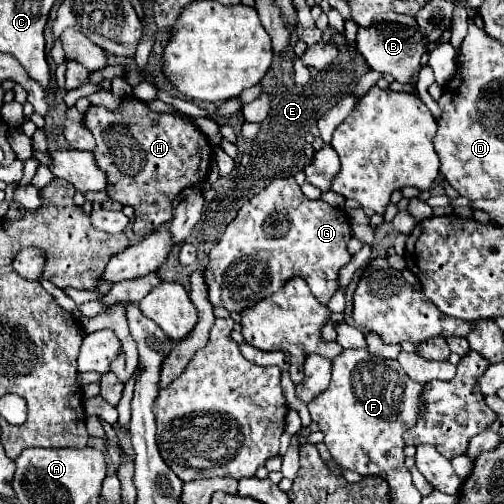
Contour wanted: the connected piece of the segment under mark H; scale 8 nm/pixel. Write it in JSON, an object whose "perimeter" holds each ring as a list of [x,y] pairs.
{"perimeter":[[[125,97],[123,105],[111,111],[111,129],[107,129],[107,109],[89,107],[85,125],[97,139],[93,151],[95,163],[107,175],[107,195],[121,205],[135,209],[133,233],[149,235],[171,219],[171,203],[185,189],[201,185],[211,167],[213,147],[191,117],[177,113],[155,113],[143,101]]]}

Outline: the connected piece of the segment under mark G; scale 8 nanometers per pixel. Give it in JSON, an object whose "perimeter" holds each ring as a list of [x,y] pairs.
{"perimeter":[[[293,177],[275,179],[263,191],[251,195],[245,205],[239,209],[237,217],[227,225],[225,235],[209,253],[209,265],[205,269],[207,297],[213,307],[225,307],[229,313],[241,313],[243,309],[255,305],[259,299],[265,299],[277,293],[283,283],[295,275],[303,277],[311,293],[327,305],[331,295],[337,291],[337,273],[343,265],[349,263],[351,255],[347,253],[347,241],[351,239],[349,217],[325,201],[311,201],[303,195]]]}

